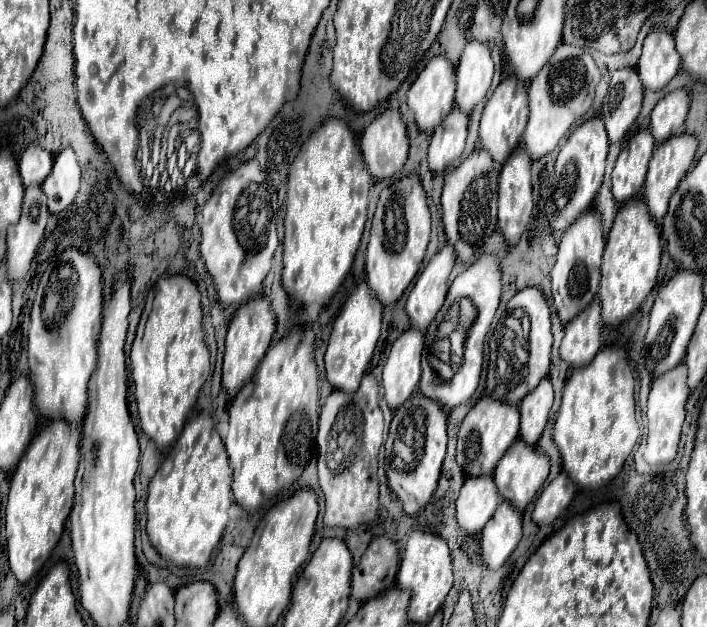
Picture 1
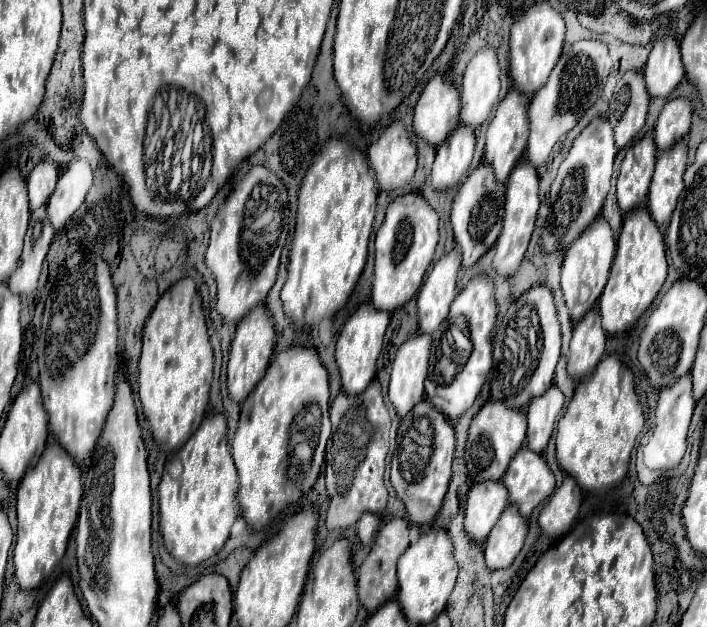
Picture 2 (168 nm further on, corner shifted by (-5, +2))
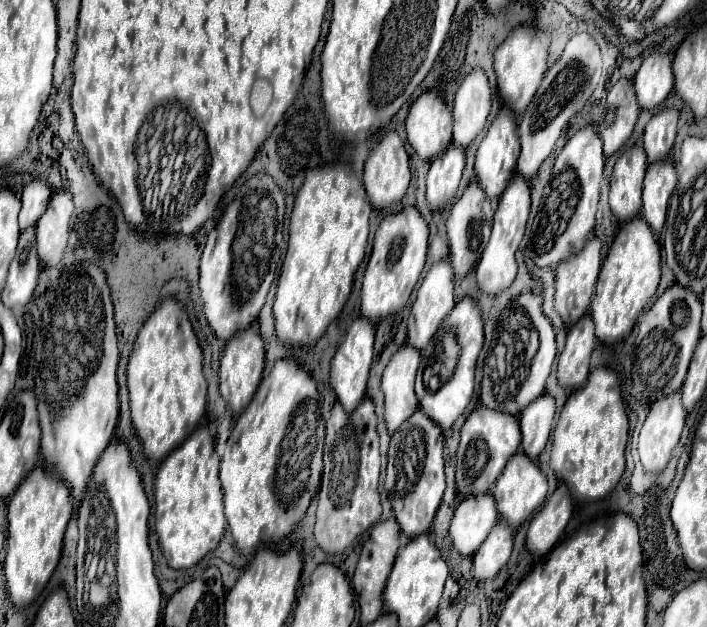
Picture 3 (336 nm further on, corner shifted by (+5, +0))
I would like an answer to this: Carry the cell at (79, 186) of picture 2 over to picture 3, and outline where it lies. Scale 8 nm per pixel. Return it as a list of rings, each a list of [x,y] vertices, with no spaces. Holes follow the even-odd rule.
[[[54,191],[44,215],[36,223],[38,257],[42,265],[56,265],[62,259],[72,213],[74,213],[72,195],[68,191]]]

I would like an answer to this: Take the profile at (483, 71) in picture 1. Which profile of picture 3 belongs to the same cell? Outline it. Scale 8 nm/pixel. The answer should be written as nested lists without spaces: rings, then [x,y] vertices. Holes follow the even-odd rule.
[[[480,67],[472,69],[454,99],[454,143],[468,147],[484,129],[490,113],[490,85]]]

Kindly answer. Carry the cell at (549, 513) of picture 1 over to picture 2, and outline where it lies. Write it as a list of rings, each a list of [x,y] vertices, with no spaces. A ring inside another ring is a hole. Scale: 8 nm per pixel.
[[[564,477],[562,485],[554,491],[554,495],[540,511],[538,525],[542,533],[552,539],[564,537],[572,529],[580,503],[582,503],[582,491],[578,483],[572,477]]]

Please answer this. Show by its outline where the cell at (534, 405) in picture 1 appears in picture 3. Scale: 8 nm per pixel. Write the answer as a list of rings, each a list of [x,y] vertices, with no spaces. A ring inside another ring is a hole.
[[[544,393],[534,403],[530,403],[520,413],[520,429],[522,429],[522,449],[530,459],[538,459],[540,451],[544,449],[556,407],[554,397]]]

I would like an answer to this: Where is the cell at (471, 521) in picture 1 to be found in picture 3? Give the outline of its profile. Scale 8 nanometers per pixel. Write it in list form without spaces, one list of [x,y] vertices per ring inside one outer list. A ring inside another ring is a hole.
[[[490,493],[466,497],[454,511],[450,537],[454,549],[470,557],[484,543],[492,525],[498,521],[498,511],[494,505],[494,497]]]

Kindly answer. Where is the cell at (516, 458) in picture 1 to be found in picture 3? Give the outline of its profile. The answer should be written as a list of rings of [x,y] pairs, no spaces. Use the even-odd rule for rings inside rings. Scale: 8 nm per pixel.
[[[518,451],[516,455],[512,455],[508,459],[504,471],[500,473],[500,477],[496,481],[496,487],[492,489],[500,517],[506,519],[506,523],[510,523],[510,527],[514,527],[514,529],[518,529],[530,515],[534,515],[538,511],[538,507],[546,499],[546,493],[548,493],[546,475],[540,471],[538,463],[532,461],[530,457],[526,457],[522,451]]]

